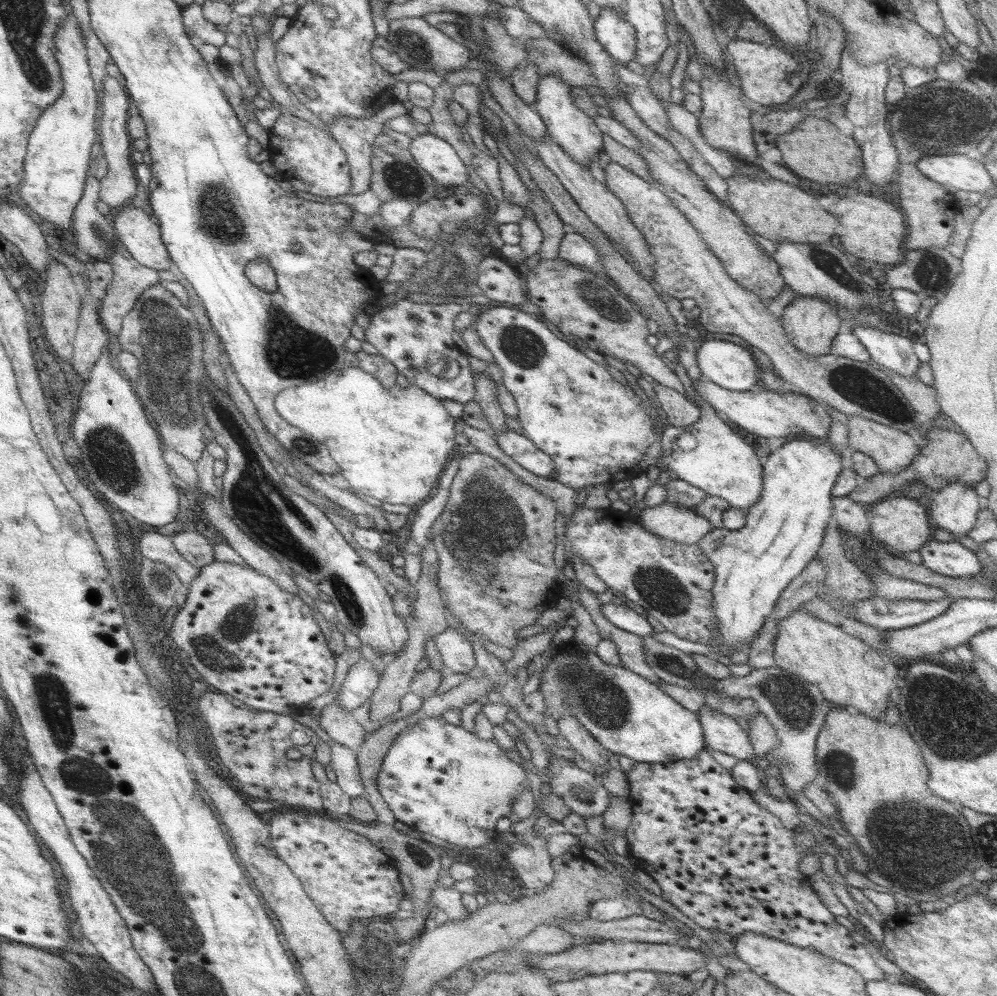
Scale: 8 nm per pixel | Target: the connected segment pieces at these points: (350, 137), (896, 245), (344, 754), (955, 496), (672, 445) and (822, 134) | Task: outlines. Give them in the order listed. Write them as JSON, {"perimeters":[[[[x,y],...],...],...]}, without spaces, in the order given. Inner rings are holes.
{"perimeters":[[[[396,100],[388,103],[382,110],[374,116],[365,119],[351,119],[348,117],[338,117],[330,121],[327,125],[329,134],[338,142],[341,150],[344,152],[347,164],[350,167],[350,193],[348,195],[358,195],[366,192],[371,184],[372,168],[370,162],[372,159],[372,144],[376,137],[385,129],[386,121],[396,116],[404,116],[407,110],[402,102]]],[[[848,194],[828,208],[830,215],[838,218],[840,222],[840,240],[844,250],[852,256],[859,258],[861,263],[872,260],[878,264],[893,266],[904,257],[902,240],[906,234],[906,221],[904,216],[884,199],[873,195]]],[[[331,742],[330,768],[336,774],[338,786],[351,798],[365,794],[362,784],[355,750],[345,747],[339,742]]],[[[954,482],[954,484],[946,485],[946,488],[938,489],[934,494],[929,519],[936,528],[950,532],[953,540],[958,541],[963,536],[968,537],[974,528],[978,511],[981,509],[980,504],[980,497],[976,494],[974,487],[964,485],[961,482]]],[[[702,402],[698,422],[690,427],[665,426],[661,429],[661,445],[665,454],[663,464],[668,466],[674,478],[700,488],[710,496],[724,499],[730,507],[746,512],[760,498],[763,489],[763,458],[757,454],[750,440],[730,429],[729,423],[706,402]],[[681,432],[696,438],[696,446],[683,450],[676,442]]],[[[805,116],[788,134],[780,135],[776,148],[782,154],[784,166],[800,180],[837,188],[846,187],[863,174],[863,161],[858,144],[848,136],[842,136],[836,125],[815,116]]]]}

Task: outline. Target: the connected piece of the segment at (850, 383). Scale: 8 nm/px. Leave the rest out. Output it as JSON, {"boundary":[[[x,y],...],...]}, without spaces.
{"boundary":[[[612,162],[604,169],[604,176],[605,186],[622,202],[632,224],[649,244],[655,260],[654,280],[658,288],[672,298],[692,298],[698,308],[710,308],[710,318],[698,318],[708,332],[740,336],[770,358],[784,383],[827,408],[847,416],[861,416],[904,433],[917,428],[914,417],[918,413],[886,371],[870,362],[858,362],[830,353],[806,358],[796,350],[785,335],[781,319],[768,309],[768,304],[728,276],[724,265],[710,252],[699,232],[661,189]]]}

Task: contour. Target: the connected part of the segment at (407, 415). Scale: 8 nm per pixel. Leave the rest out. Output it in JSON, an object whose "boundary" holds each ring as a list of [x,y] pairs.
{"boundary":[[[342,368],[324,380],[284,389],[275,396],[274,406],[286,423],[328,447],[350,488],[383,503],[406,504],[413,508],[424,503],[457,446],[454,441],[456,419],[446,411],[443,401],[414,385],[405,388],[395,385],[388,390],[361,368]]]}

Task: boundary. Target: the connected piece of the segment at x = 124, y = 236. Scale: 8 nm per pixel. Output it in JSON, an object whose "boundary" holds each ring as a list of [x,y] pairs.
{"boundary":[[[125,206],[113,213],[110,222],[114,227],[117,240],[124,248],[141,264],[154,270],[174,270],[171,264],[168,249],[162,242],[160,225],[151,216],[148,216],[144,210],[134,208],[134,206]]]}

